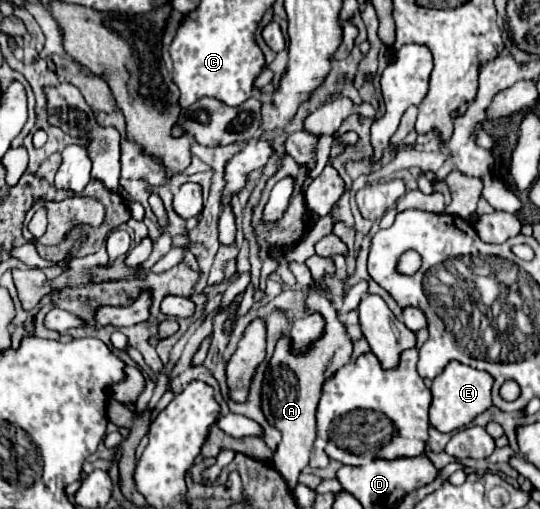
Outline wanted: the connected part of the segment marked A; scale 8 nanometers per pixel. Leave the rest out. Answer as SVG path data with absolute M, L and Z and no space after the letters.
M314 255L314 257L306 259L306 265L308 265L308 269L312 273L312 279L314 279L314 283L308 287L306 299L304 299L306 315L318 313L318 315L324 317L324 323L326 323L324 325L324 335L320 339L316 339L316 343L312 343L312 347L308 347L308 351L304 351L304 355L294 355L292 353L288 333L284 333L280 337L280 341L276 343L276 355L270 359L270 375L272 375L270 379L272 379L272 385L280 385L280 383L276 383L278 379L274 379L274 371L276 371L276 375L286 377L286 379L282 379L282 383L294 383L296 389L294 391L290 391L290 389L280 391L280 387L278 389L272 387L270 403L266 399L266 405L264 405L266 421L282 433L282 441L280 441L276 453L274 453L274 467L284 477L284 481L288 483L290 489L296 487L300 471L308 465L310 451L312 451L314 441L316 441L316 417L314 417L314 413L316 413L316 407L318 407L318 401L320 401L322 383L326 379L326 367L332 361L336 349L342 347L344 343L348 343L346 327L340 323L332 301L324 295L324 275L334 275L336 273L334 261L330 257Z

